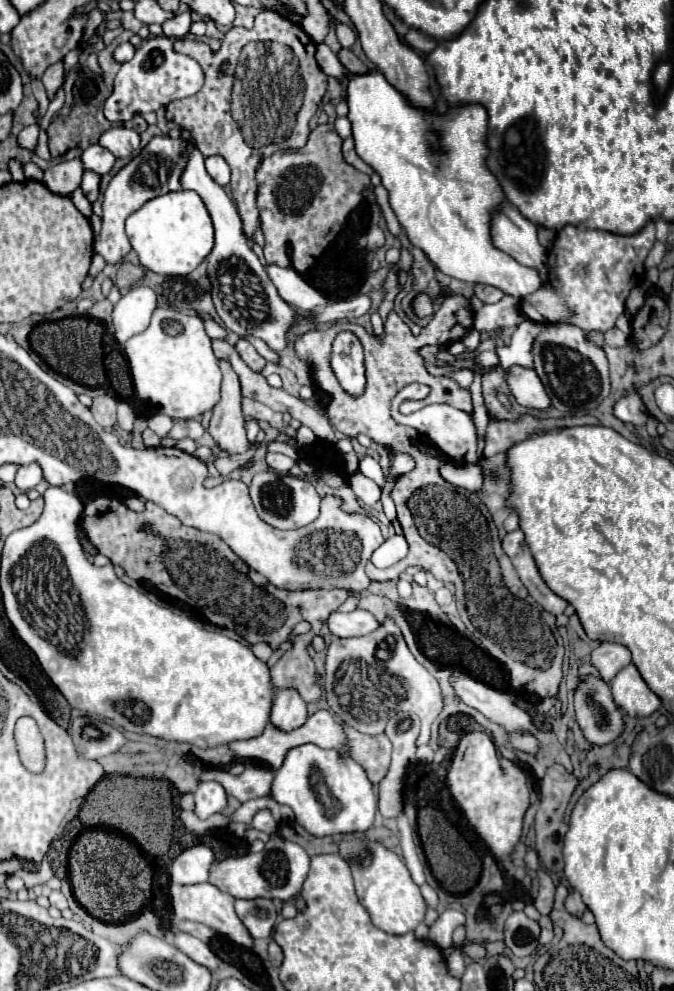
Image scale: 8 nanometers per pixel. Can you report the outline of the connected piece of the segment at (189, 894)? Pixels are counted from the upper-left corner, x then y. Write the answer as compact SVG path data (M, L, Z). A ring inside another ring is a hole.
M204 882L204 884L192 884L192 886L174 884L170 888L170 896L172 896L172 906L174 906L176 918L206 924L206 926L218 930L220 934L226 934L230 940L234 940L236 944L240 944L244 948L252 948L254 946L254 938L250 936L250 932L246 930L246 926L242 924L242 920L234 912L234 898L230 894L220 892L212 884Z

